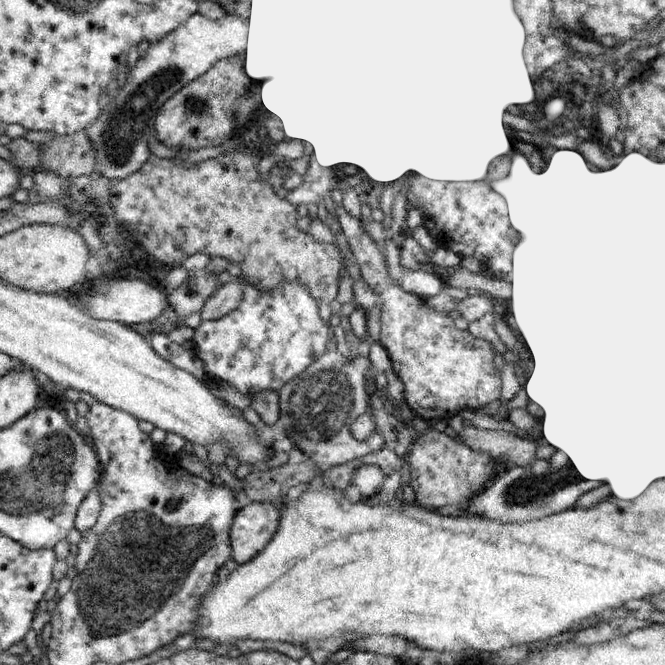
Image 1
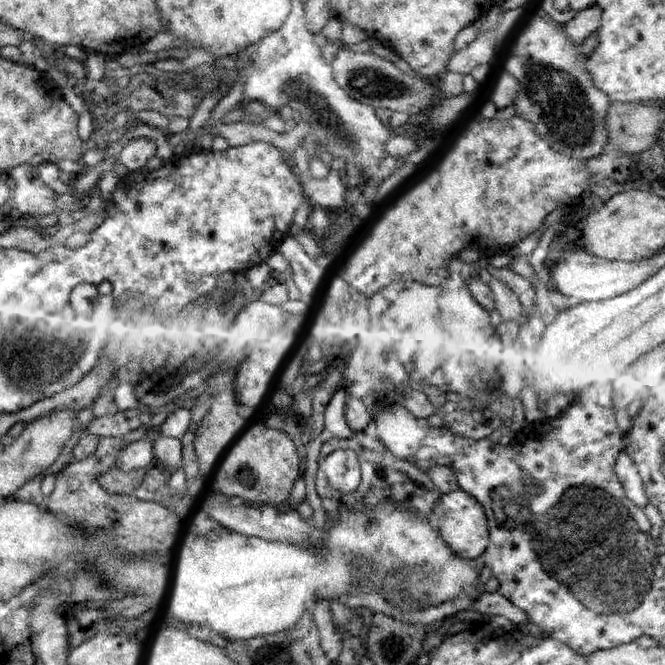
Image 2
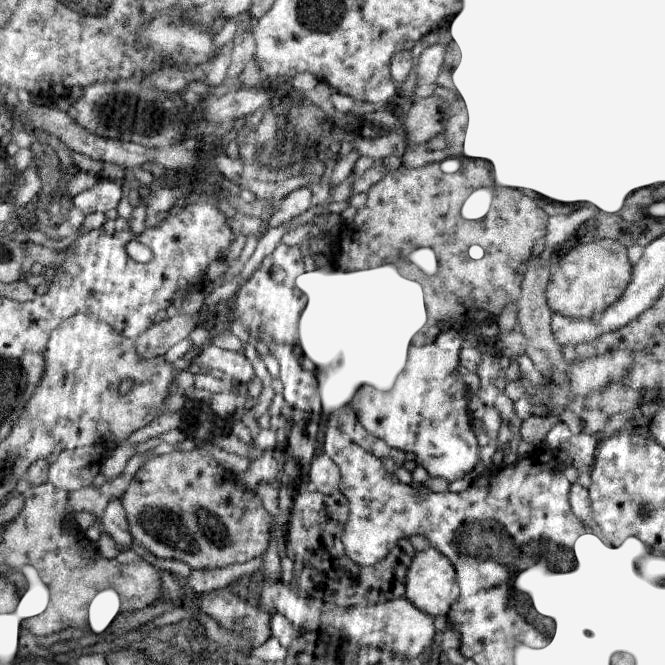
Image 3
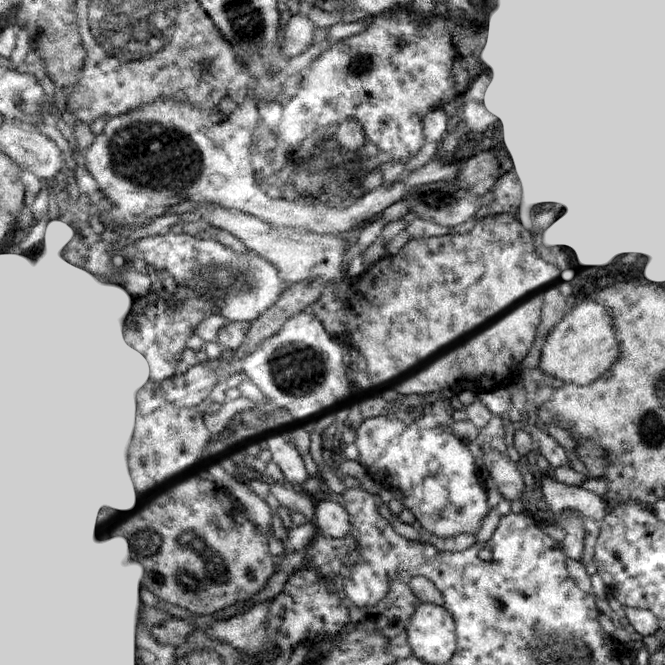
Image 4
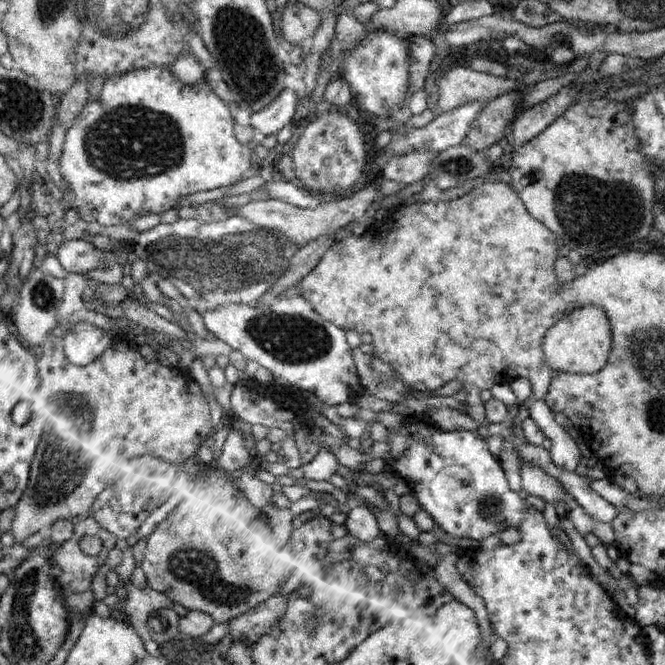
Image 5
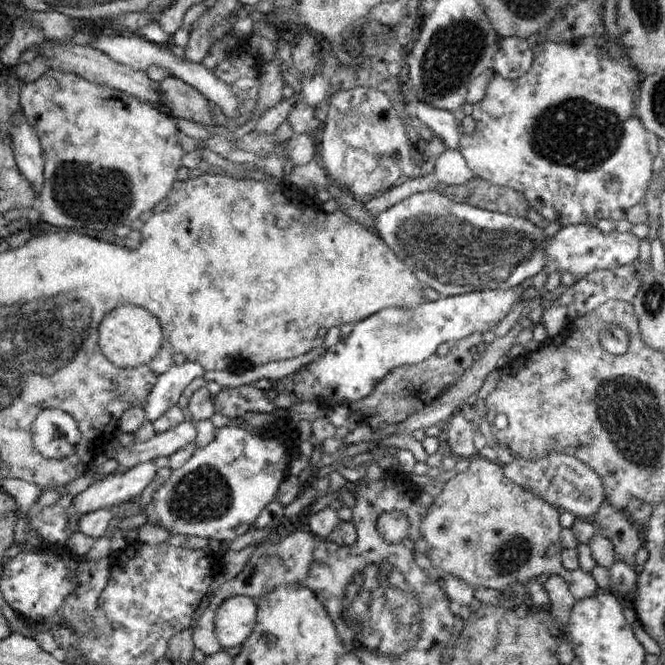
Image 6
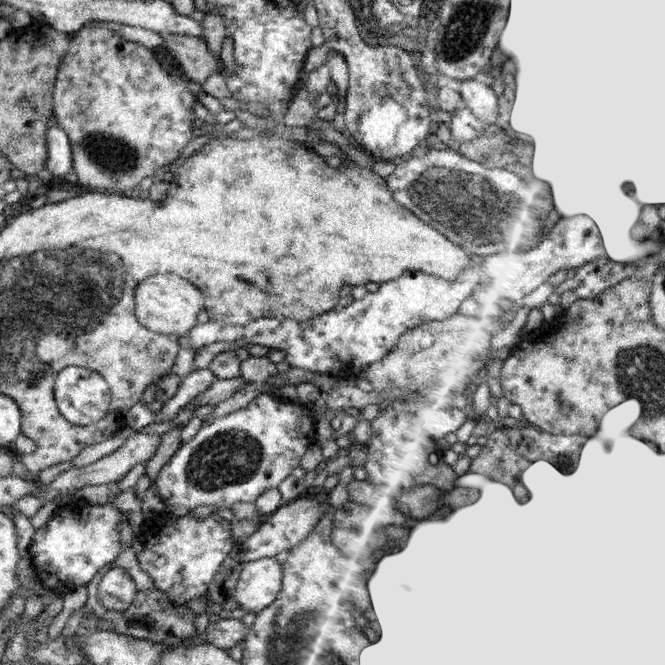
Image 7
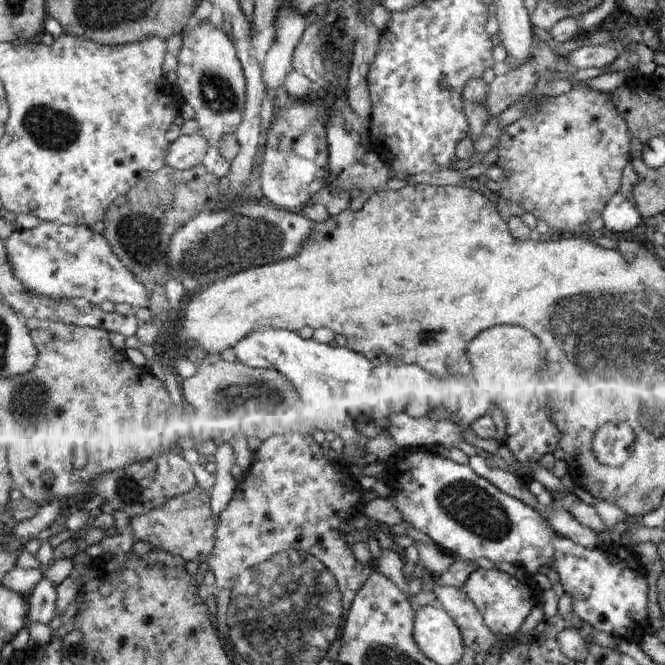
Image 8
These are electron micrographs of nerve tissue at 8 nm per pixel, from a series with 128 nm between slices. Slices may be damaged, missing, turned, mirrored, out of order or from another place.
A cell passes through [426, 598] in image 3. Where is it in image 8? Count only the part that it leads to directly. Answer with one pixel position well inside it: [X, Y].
[437, 637]

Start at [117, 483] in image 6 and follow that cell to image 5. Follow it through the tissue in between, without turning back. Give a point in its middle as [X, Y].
[538, 483]

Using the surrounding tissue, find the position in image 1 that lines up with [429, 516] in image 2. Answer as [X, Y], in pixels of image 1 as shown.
[284, 531]

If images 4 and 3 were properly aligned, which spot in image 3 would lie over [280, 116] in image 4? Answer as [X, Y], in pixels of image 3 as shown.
[247, 62]

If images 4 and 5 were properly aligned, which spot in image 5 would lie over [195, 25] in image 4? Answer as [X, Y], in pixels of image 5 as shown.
[179, 14]

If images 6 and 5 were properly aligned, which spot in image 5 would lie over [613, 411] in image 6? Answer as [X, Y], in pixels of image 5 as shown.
[82, 421]

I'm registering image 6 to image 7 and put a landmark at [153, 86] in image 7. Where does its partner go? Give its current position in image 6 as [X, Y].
[130, 124]

